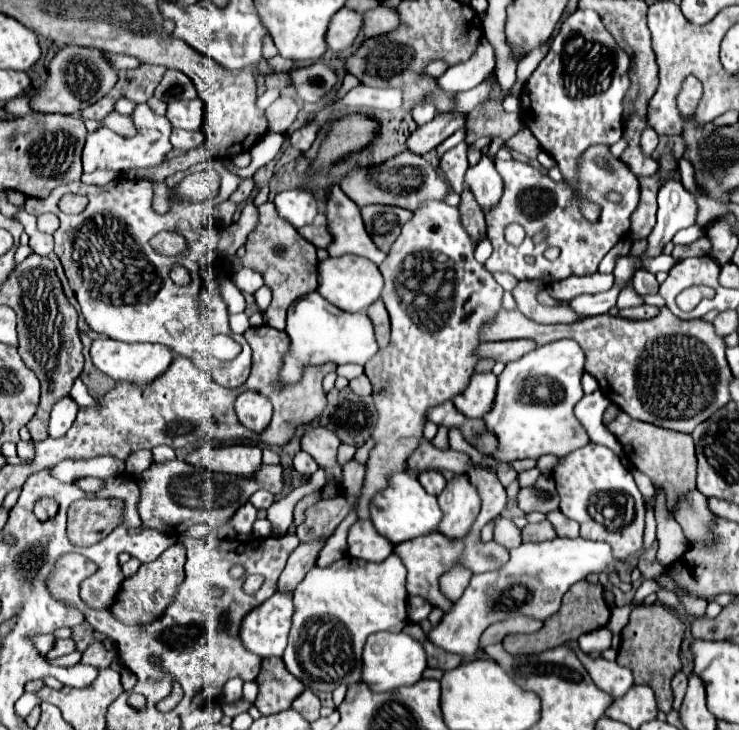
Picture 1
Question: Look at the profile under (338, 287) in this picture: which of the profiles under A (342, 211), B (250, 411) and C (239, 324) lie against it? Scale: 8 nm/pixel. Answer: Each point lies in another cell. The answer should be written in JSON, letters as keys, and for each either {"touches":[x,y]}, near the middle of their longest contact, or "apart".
{"A":{"touches":[355,254]},"B":"apart","C":"apart"}

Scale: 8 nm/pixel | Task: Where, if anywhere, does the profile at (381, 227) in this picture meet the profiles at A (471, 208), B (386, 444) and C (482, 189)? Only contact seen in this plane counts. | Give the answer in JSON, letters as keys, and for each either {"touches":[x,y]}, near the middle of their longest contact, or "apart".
{"A":"apart","B":{"touches":[399,233]},"C":"apart"}

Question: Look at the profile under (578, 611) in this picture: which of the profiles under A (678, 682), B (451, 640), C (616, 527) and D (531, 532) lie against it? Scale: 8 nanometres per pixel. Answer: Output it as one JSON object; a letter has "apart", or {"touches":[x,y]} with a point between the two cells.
{"A":"apart","B":{"touches":[563,597]},"C":"apart","D":"apart"}

